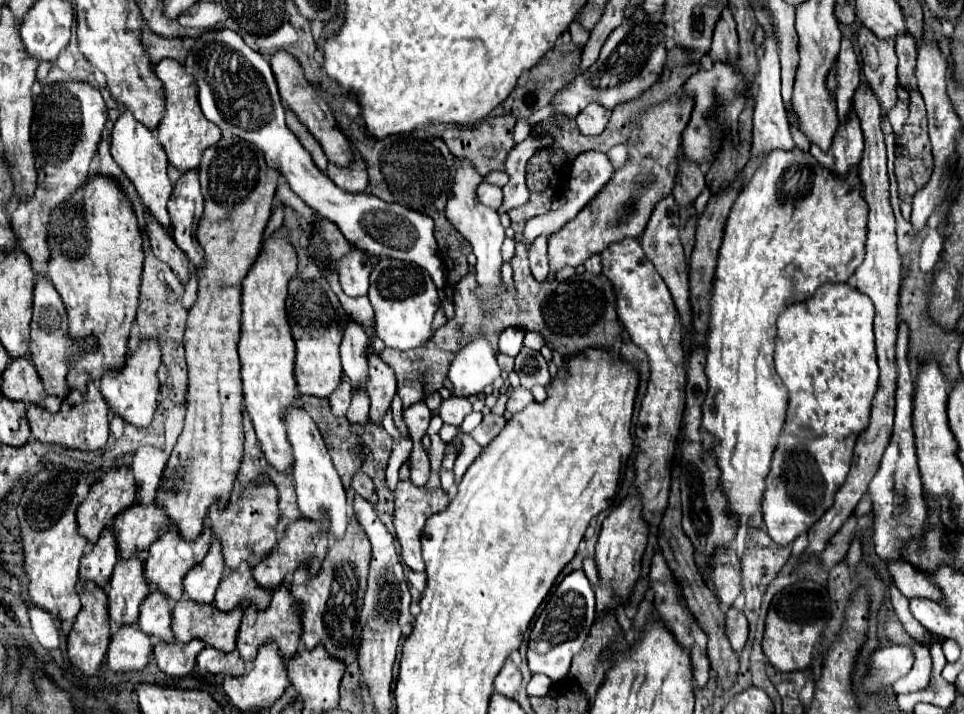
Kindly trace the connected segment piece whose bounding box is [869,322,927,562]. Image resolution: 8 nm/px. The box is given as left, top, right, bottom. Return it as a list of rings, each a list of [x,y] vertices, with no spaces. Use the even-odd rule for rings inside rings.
[[[901,322],[897,332],[897,348],[895,348],[895,358],[899,368],[897,392],[895,392],[895,428],[893,428],[891,442],[881,458],[881,466],[869,484],[869,494],[873,500],[873,512],[875,512],[875,536],[873,536],[875,552],[883,562],[899,558],[901,544],[913,536],[919,536],[927,518],[927,506],[921,494],[923,482],[921,482],[921,474],[917,466],[917,450],[913,442],[913,382],[911,382],[911,370],[907,360],[907,344],[909,344],[909,326],[907,322]],[[905,502],[909,502],[907,508],[903,506]]]

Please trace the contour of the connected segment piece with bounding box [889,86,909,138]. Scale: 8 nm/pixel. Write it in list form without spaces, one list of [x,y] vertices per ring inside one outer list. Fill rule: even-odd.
[[[897,88],[899,92],[899,102],[897,106],[889,112],[889,122],[893,126],[893,132],[895,132],[895,138],[901,138],[901,130],[905,126],[905,118],[909,116],[909,92],[905,88]]]

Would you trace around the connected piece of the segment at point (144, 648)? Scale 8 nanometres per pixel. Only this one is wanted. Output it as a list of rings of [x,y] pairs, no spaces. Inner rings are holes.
[[[137,624],[123,626],[111,636],[107,650],[107,666],[117,674],[143,670],[153,656],[153,640],[145,636]]]

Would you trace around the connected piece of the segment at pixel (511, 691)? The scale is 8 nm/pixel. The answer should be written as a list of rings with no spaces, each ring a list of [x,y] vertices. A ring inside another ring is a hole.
[[[511,660],[505,662],[501,668],[499,676],[495,678],[495,692],[507,696],[507,698],[517,698],[517,692],[521,688],[521,672],[513,666]]]

